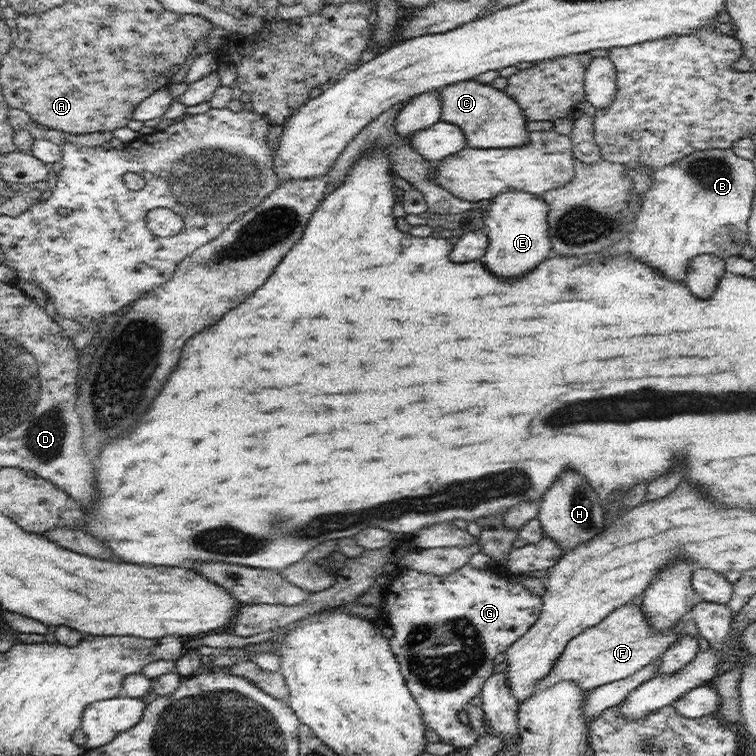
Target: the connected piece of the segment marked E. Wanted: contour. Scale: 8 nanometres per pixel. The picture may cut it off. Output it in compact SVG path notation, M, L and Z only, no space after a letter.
M512 189L498 193L484 208L483 221L490 244L486 256L482 258L484 266L500 278L518 278L534 270L534 266L538 266L542 260L546 260L548 254L552 254L548 213L546 201L537 195Z

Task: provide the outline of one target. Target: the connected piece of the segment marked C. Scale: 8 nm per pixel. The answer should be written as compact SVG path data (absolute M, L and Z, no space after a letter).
M475 78L448 85L439 90L442 121L451 122L462 129L467 146L482 149L503 149L529 143L527 118L522 107L504 90L478 82Z

